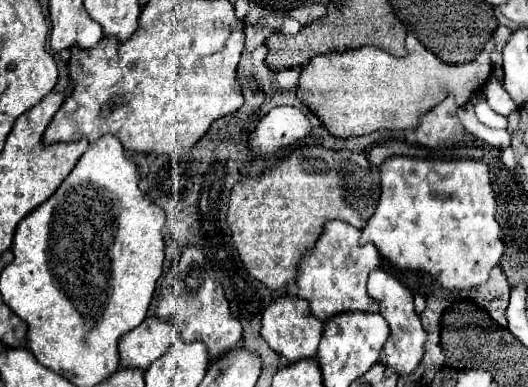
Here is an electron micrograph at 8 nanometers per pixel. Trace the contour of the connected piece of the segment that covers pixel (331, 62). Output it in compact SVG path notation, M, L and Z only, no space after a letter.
M492 40L478 42L476 56L462 64L446 64L426 48L408 50L404 58L396 58L374 46L322 54L308 60L308 64L302 68L298 98L324 124L324 128L338 138L364 136L380 128L416 128L418 116L442 102L450 92L456 94L458 106L464 106L470 96L484 86L492 72L492 50Z

